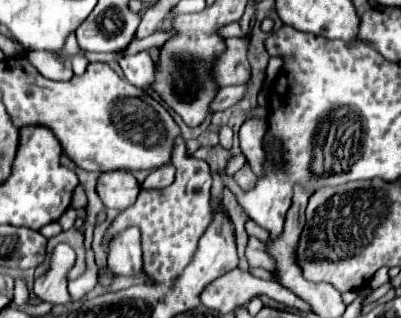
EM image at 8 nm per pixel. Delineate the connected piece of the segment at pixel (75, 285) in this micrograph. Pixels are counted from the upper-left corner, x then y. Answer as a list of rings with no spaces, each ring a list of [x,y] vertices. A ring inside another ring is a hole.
[[[85,248],[85,254],[87,254],[87,268],[85,268],[85,274],[81,278],[75,278],[69,282],[69,296],[73,300],[81,300],[85,294],[89,294],[95,284],[97,284],[97,264],[95,262],[95,256],[91,248]]]

